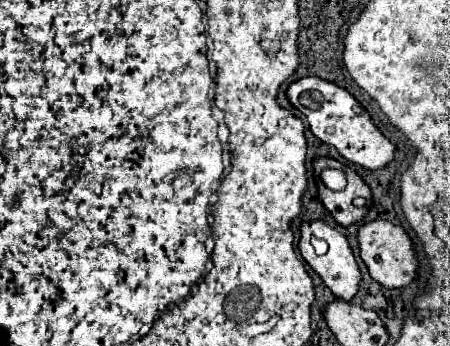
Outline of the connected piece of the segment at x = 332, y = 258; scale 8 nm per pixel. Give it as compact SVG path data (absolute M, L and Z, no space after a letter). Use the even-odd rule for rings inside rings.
M306 221L300 225L300 243L298 243L298 249L300 249L300 255L304 257L304 261L320 275L320 279L324 281L324 285L338 297L338 299L344 299L344 301L350 301L356 291L358 291L358 283L360 283L360 269L358 269L358 263L352 255L352 249L346 241L344 235L340 235L336 229L328 227L324 221ZM316 235L320 239L324 239L328 243L328 253L326 255L316 255L314 253L314 247L310 245L310 237Z

